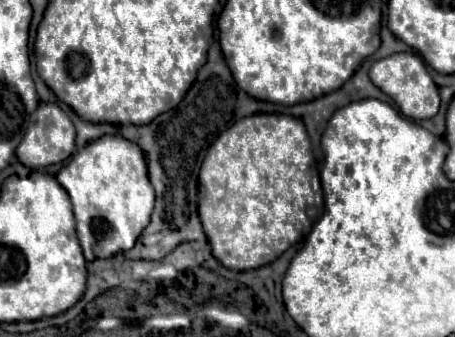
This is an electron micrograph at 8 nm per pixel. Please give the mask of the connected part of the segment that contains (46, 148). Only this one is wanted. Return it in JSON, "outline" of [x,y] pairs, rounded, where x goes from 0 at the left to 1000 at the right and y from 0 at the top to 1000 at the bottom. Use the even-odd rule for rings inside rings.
{"outline":[[[92,306],[75,329],[75,359],[66,359],[66,383],[57,383],[57,401],[35,442],[35,466],[48,490],[79,501],[145,478],[163,454],[163,442],[167,442],[167,383],[149,341],[123,306]]]}

